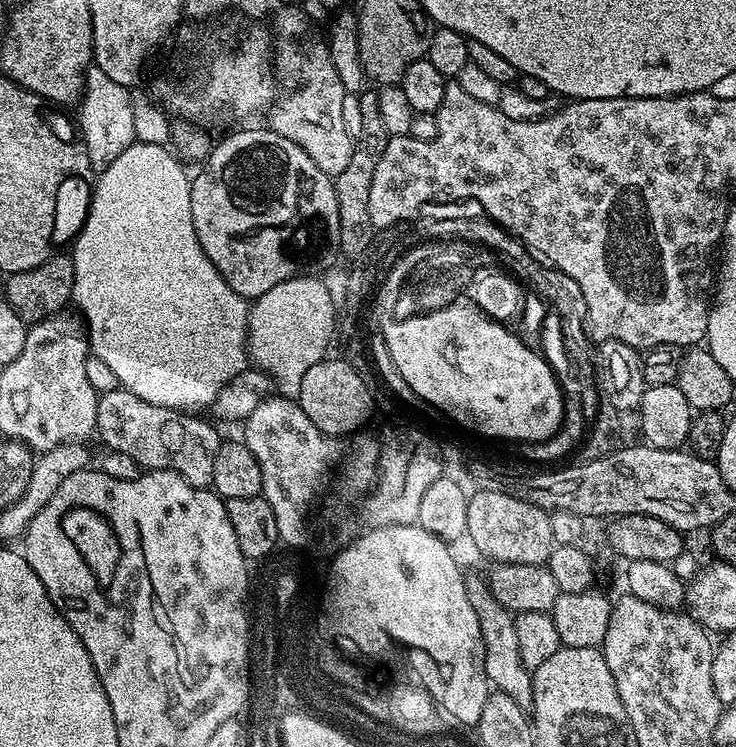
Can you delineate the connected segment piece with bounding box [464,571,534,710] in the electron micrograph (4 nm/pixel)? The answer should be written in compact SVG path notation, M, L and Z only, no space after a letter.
M469 571L464 585L470 606L474 606L474 614L478 614L478 630L482 630L482 646L489 685L495 691L506 694L511 701L525 710L531 709L534 702L532 672L522 662L522 653L518 647L516 616L494 598L489 588L489 581L483 575L480 577L478 573Z

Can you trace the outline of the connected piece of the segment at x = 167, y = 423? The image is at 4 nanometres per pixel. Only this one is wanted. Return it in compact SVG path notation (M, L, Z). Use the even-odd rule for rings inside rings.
M121 386L97 399L95 435L100 436L105 449L127 454L140 464L141 469L165 468L186 478L190 486L212 488L214 458L218 458L222 436L216 433L214 425L198 417L179 412L177 408L146 402Z

